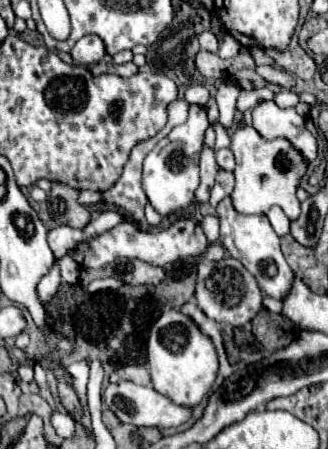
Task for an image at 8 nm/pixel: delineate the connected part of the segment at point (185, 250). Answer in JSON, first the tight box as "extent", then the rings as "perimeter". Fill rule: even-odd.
{"extent":[73,220,209,268],"perimeter":[[[179,220],[161,232],[143,232],[133,222],[121,222],[115,228],[111,228],[109,232],[75,248],[73,258],[77,260],[77,264],[81,264],[85,268],[99,268],[99,266],[113,262],[115,258],[139,258],[153,266],[165,266],[165,264],[173,264],[183,258],[197,260],[203,256],[207,246],[209,246],[209,242],[207,242],[201,226],[193,220]]]}

